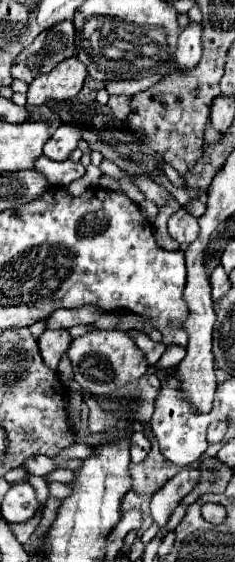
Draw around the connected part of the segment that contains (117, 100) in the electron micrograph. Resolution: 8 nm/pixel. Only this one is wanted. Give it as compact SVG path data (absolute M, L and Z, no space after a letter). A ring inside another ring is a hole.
M110 95L110 101L108 101L108 107L112 109L114 117L116 119L124 119L124 115L128 115L130 107L128 107L128 97L116 97L116 95Z

